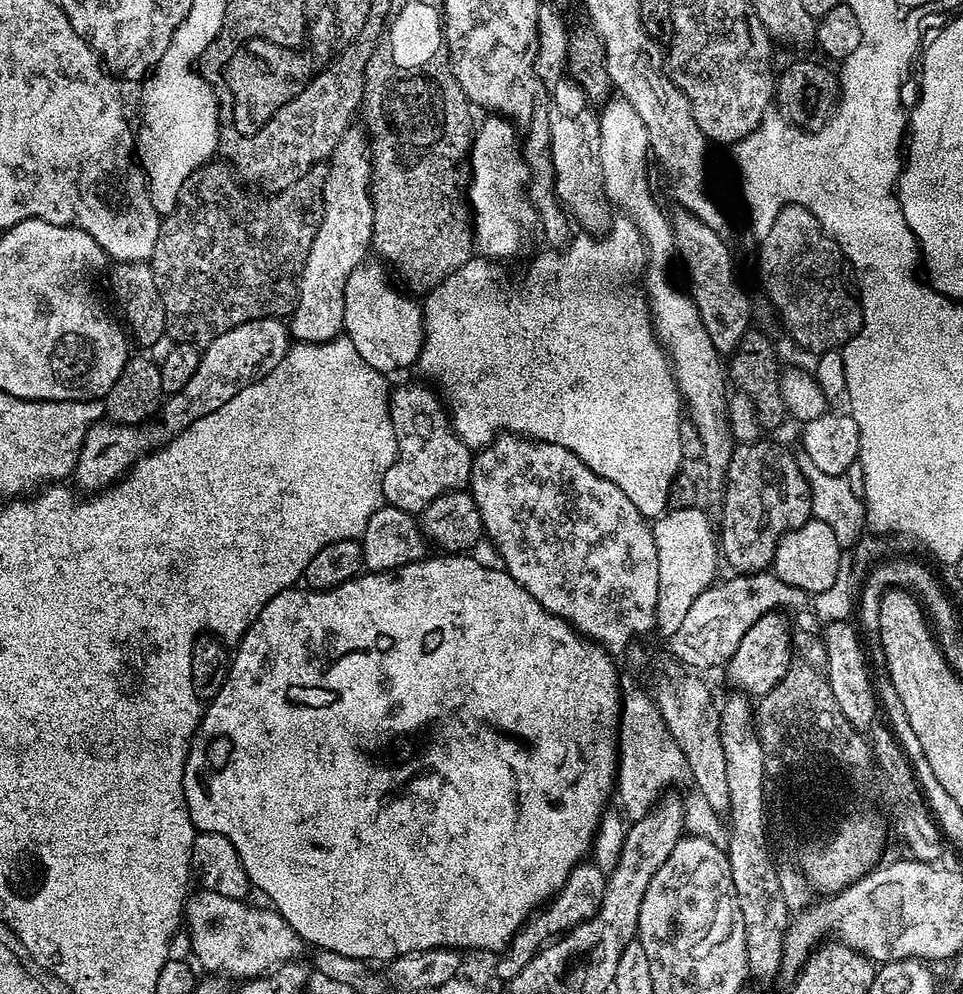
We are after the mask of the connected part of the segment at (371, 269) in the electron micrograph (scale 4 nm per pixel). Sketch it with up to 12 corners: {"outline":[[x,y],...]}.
{"outline":[[380,262],[344,287],[344,332],[374,370],[420,359],[424,317]]}

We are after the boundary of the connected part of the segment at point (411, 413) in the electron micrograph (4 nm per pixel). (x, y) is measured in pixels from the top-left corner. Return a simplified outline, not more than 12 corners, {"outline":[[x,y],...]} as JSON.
{"outline":[[395,385],[384,504],[413,514],[467,489],[473,449],[441,397]]}

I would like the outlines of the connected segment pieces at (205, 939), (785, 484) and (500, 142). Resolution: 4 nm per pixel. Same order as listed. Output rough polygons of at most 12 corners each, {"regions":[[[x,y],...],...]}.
{"regions":[[[196,890],[184,905],[195,963],[265,976],[306,945],[271,907]],[[765,438],[737,443],[718,520],[722,560],[763,572],[811,519],[811,485]],[[510,120],[479,121],[468,200],[474,248],[505,262],[537,223]]]}

